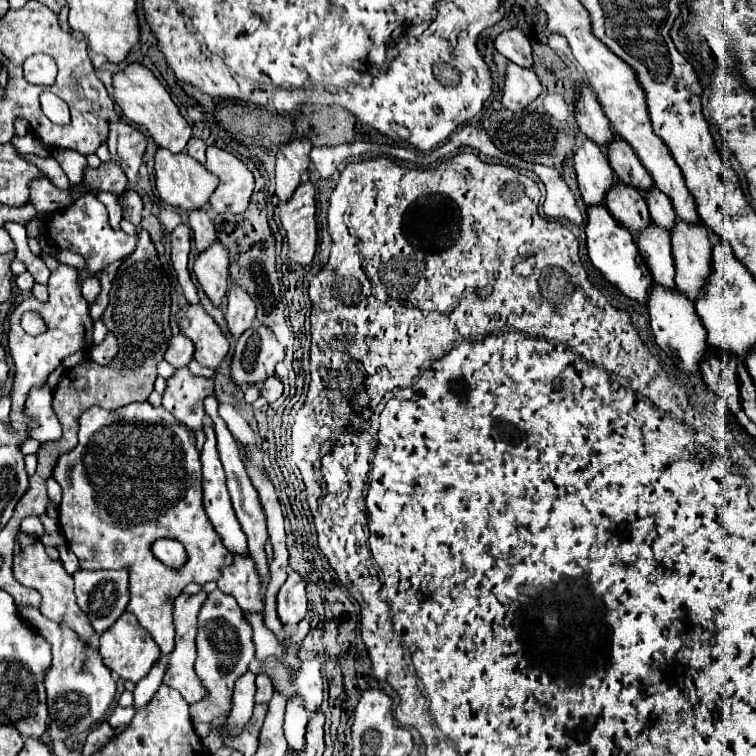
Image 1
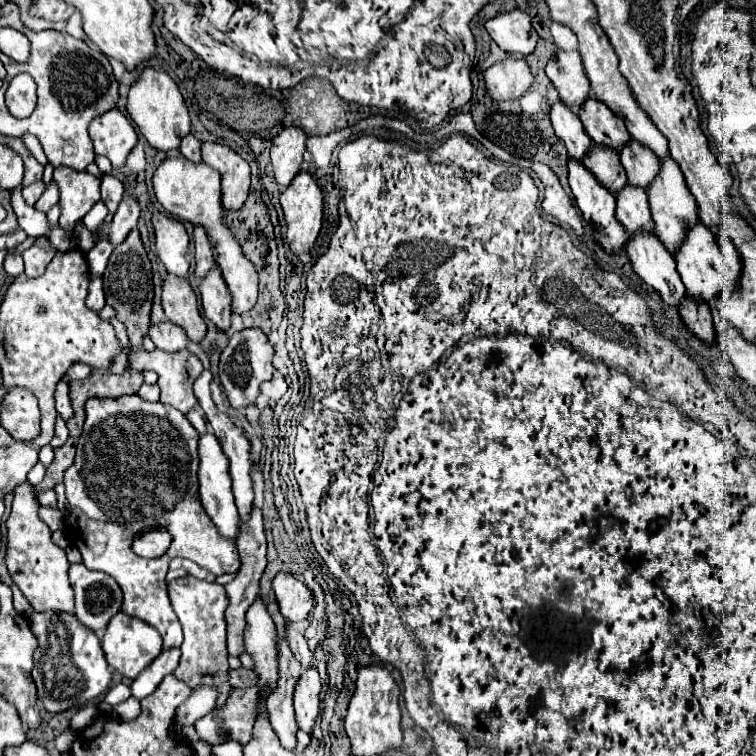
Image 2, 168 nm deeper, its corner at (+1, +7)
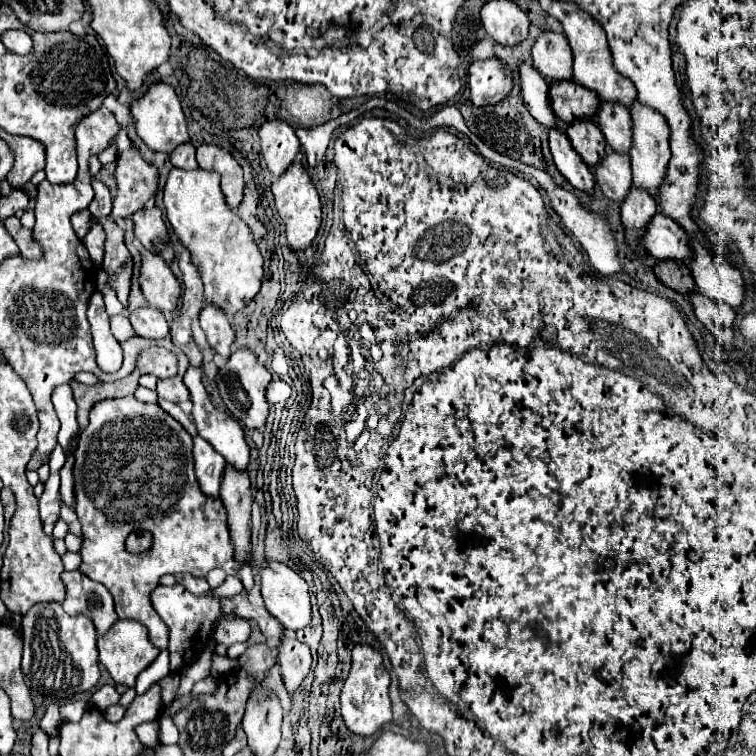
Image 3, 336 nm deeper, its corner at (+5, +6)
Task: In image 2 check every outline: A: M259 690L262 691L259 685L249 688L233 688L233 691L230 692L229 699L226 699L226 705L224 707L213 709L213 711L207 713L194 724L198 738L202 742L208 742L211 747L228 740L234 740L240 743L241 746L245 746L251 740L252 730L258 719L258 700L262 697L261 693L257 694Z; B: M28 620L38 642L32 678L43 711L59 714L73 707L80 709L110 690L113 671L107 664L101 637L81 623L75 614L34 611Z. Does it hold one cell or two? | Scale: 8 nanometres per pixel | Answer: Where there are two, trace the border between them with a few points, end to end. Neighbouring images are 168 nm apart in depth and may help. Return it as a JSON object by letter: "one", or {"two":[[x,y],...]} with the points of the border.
{"A":"one","B":"one"}

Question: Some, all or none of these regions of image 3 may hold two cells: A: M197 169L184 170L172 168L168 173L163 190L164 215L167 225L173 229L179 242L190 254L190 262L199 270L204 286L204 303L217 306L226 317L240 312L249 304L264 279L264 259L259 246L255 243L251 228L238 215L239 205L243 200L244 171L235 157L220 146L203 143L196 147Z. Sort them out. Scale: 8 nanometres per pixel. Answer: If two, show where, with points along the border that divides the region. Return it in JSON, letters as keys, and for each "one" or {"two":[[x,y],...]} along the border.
{"A":{"two":[[198,167],[213,170],[217,173],[219,176],[219,187],[224,200],[236,212]]}}

